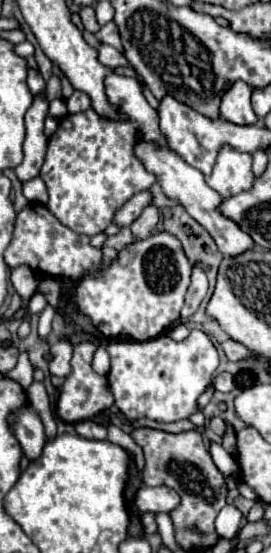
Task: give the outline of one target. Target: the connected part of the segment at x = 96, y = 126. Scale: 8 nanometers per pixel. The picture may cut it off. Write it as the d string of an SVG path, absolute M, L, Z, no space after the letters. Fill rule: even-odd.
M113 72L105 78L105 92L109 102L113 102L113 106L131 116L131 120L103 120L93 110L67 114L59 122L55 134L49 138L47 156L39 174L49 190L47 208L51 210L51 214L73 232L85 236L103 232L113 222L113 214L117 206L121 206L121 202L127 202L133 194L147 190L155 184L153 174L149 174L133 154L137 128L143 130L147 140L163 142L163 134L157 128L157 114L145 100L137 78Z

